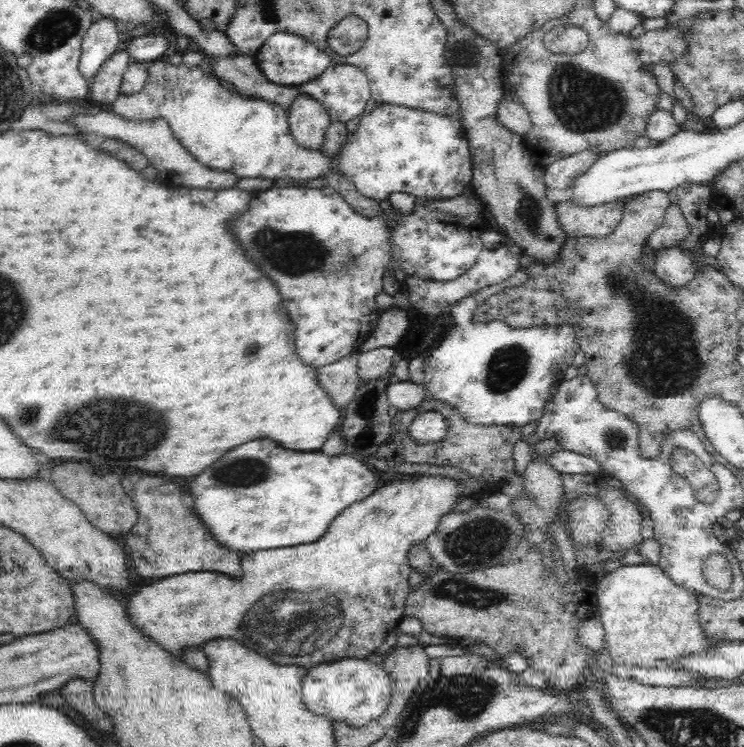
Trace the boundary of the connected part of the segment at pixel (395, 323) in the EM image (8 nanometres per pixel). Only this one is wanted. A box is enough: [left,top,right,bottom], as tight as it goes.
[358,308,408,353]

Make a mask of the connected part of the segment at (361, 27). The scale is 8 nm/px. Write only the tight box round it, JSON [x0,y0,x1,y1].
[328,13,368,57]

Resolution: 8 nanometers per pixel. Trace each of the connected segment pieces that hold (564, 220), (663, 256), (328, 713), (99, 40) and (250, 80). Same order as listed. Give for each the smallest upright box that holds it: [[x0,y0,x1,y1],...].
[[553,197,625,238],[652,247,696,288],[302,656,393,728],[79,14,121,82],[208,54,300,111]]

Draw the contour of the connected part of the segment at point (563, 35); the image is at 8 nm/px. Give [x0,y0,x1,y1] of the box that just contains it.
[547,25,589,56]

